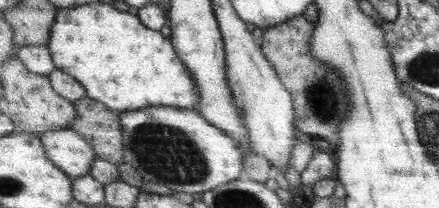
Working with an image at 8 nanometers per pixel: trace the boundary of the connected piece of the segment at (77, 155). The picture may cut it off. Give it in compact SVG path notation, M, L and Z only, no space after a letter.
M72 128L48 130L40 135L47 156L71 179L90 174L91 163L98 158L91 142Z

